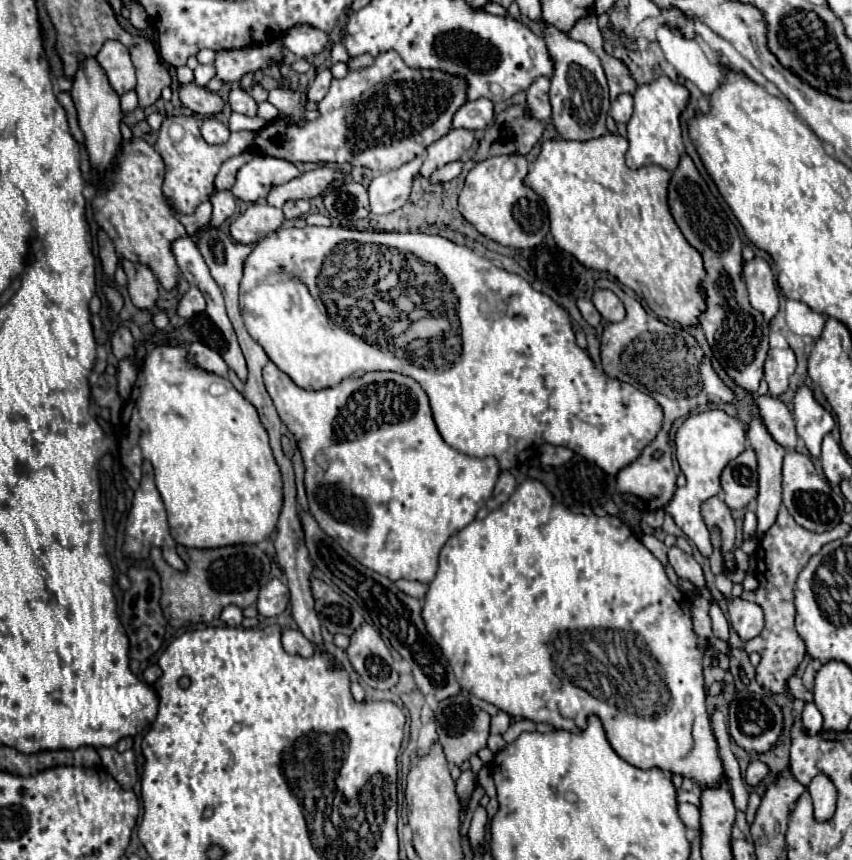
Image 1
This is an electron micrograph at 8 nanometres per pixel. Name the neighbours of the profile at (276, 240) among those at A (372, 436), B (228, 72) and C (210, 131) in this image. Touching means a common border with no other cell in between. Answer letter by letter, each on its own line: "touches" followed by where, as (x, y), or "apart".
A: touches (403, 375)
B: apart
C: apart

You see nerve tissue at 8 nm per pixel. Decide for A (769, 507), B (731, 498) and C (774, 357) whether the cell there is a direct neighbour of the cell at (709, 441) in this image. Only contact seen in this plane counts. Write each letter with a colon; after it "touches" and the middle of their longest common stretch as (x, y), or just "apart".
A: touches (746, 438)
B: touches (725, 467)
C: apart

